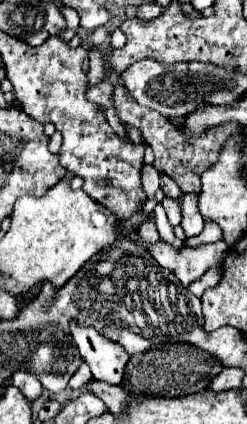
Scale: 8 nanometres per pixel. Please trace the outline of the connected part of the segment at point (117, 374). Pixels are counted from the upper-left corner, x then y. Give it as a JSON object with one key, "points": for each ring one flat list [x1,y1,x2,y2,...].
{"points":[[75,320,71,321,70,330,83,361,91,367,93,377,103,383,119,385,123,381,129,353,121,345,115,345,115,341,107,341,99,331,83,327]]}

